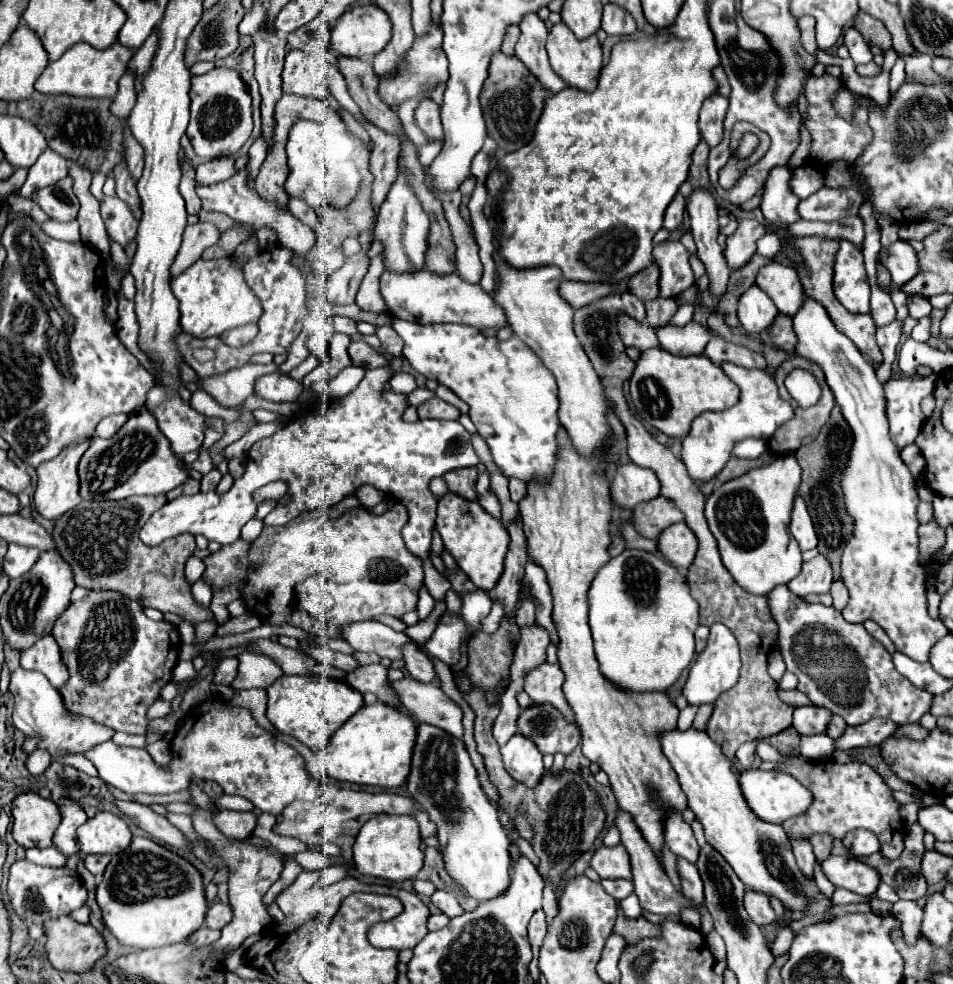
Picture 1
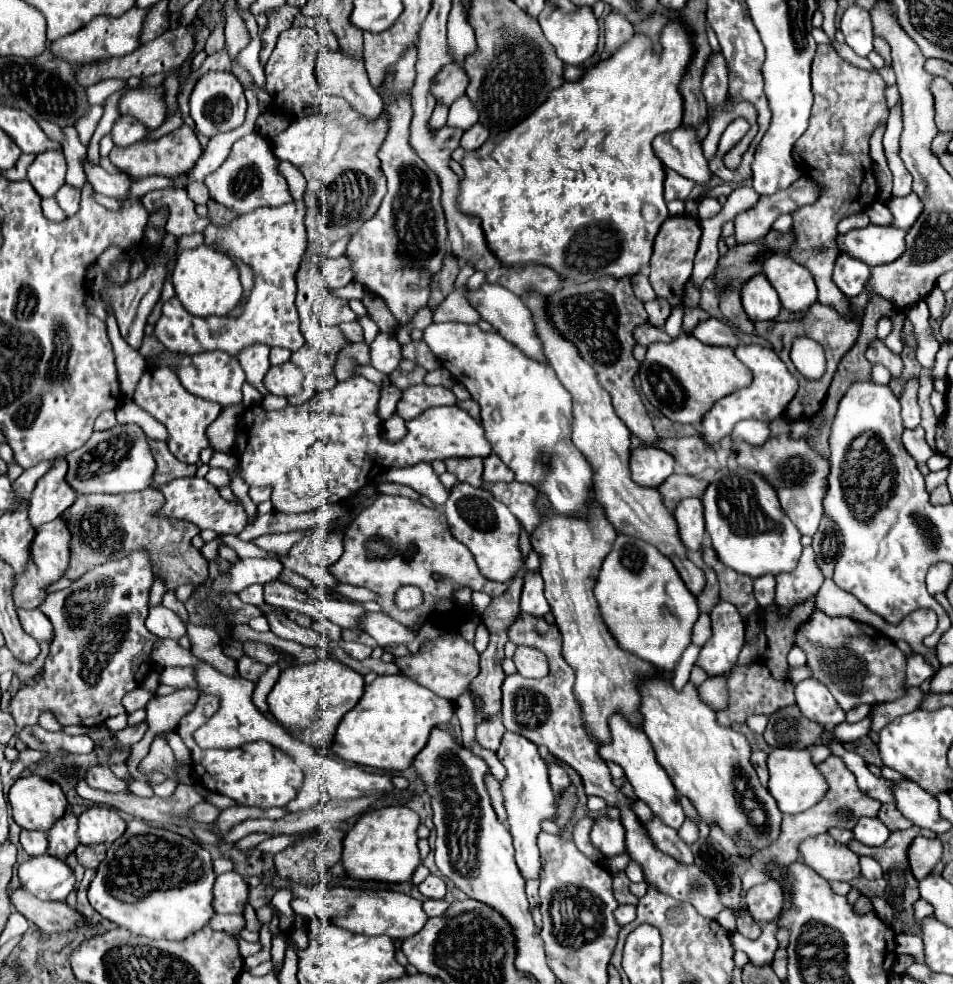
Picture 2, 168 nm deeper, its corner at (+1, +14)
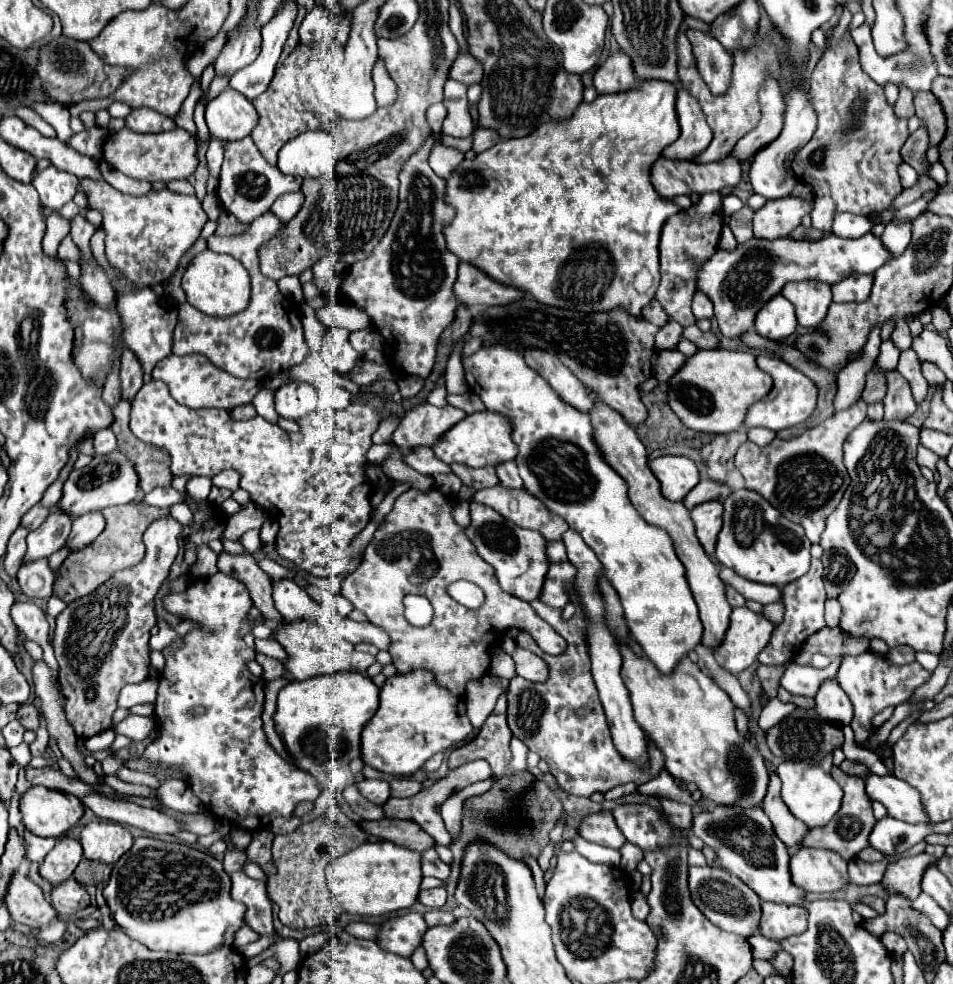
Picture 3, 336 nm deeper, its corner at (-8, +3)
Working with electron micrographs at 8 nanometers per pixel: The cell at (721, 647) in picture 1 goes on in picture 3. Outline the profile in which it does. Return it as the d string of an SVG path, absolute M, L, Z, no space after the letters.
M747 607L733 609L729 629L715 649L717 663L731 675L739 675L757 661L757 655L769 643L771 631L773 625L763 615L753 613Z

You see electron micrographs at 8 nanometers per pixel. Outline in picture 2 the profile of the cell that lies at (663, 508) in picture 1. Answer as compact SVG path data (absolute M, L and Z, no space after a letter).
M672 474L658 490L664 496L664 504L668 506L670 512L674 512L674 508L678 506L680 500L684 498L702 498L704 490L706 490L708 482L706 480L698 480L694 476L688 474Z

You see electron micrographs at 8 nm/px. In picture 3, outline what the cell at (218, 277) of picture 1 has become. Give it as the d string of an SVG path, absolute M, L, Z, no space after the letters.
M209 249L195 255L183 273L181 285L187 295L187 301L195 309L199 309L211 317L231 317L231 315L237 315L249 307L249 299L251 299L249 273L231 255L217 255Z

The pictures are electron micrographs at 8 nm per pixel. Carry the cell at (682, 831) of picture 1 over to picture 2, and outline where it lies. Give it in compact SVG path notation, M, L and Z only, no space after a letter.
M614 714L608 718L608 726L610 726L610 742L604 744L600 748L600 756L608 762L614 762L618 766L622 766L628 782L634 788L634 794L644 800L648 804L648 808L670 828L680 828L682 822L686 820L686 814L680 806L678 800L678 792L674 788L674 784L670 782L668 774L664 772L662 766L658 766L654 750L646 738L646 734L642 730L638 730L636 726L632 726L624 714Z

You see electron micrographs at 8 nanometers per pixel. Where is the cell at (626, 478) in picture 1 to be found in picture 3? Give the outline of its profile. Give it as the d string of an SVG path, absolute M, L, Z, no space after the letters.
M657 457L649 461L649 469L661 483L661 495L669 501L683 501L687 491L699 483L699 471L687 457Z

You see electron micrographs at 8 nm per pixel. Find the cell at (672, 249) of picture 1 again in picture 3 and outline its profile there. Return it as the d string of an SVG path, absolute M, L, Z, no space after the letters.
M707 193L701 197L697 205L691 205L685 211L667 219L663 225L661 243L659 243L659 257L661 257L661 283L657 287L655 299L661 303L669 319L677 321L683 327L695 323L695 315L691 311L691 299L697 291L697 265L709 261L711 255L717 251L719 235L723 227L723 211L721 211L721 195Z

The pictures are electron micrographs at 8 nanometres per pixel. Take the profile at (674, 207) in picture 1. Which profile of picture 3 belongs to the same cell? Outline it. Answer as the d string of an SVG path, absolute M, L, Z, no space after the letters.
M731 155L717 163L687 163L687 161L671 161L671 159L659 157L651 167L651 181L655 189L667 199L675 199L679 195L691 197L691 193L705 195L713 191L725 191L735 187L739 179L741 179L741 165L739 161L733 161Z

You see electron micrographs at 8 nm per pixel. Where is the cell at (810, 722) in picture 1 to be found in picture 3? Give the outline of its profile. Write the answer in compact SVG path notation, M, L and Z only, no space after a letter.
M829 679L819 687L815 703L817 703L815 711L823 721L829 721L841 727L851 723L853 705L849 697L843 693L843 689L839 687L839 683L835 683L835 679Z

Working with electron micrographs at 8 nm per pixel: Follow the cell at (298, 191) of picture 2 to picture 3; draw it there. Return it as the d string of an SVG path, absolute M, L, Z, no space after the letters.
M295 191L295 193L279 197L279 201L271 207L271 211L283 221L291 221L303 207L303 201L305 201L305 195L301 191Z

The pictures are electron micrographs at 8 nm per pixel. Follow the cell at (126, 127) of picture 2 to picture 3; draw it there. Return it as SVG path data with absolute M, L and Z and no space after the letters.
M133 109L131 115L125 119L125 127L129 127L135 133L161 133L175 129L175 121L171 117L165 117L153 109Z

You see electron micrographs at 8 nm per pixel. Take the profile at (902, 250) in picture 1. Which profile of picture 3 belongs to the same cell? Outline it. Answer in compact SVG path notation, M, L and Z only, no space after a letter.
M867 233L859 239L843 239L837 235L827 235L819 241L793 241L789 237L775 241L751 239L741 243L733 253L717 249L711 261L705 261L699 267L697 287L709 295L715 305L715 317L719 329L725 337L739 337L741 333L753 327L755 313L789 281L825 281L829 285L855 273L875 273L893 255L881 243L879 237Z

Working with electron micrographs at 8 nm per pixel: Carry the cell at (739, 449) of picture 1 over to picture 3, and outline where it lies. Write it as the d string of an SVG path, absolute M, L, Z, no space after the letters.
M755 427L749 431L749 441L753 441L757 447L765 447L775 439L775 431L767 431L761 427Z

